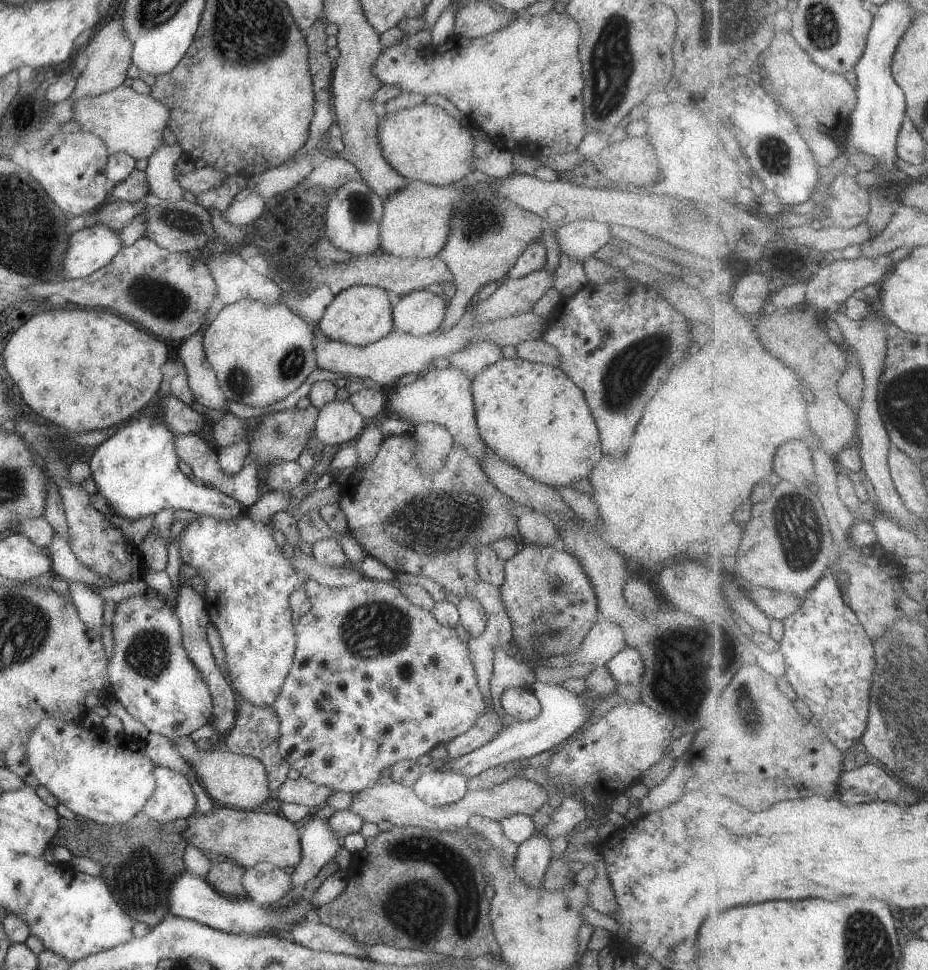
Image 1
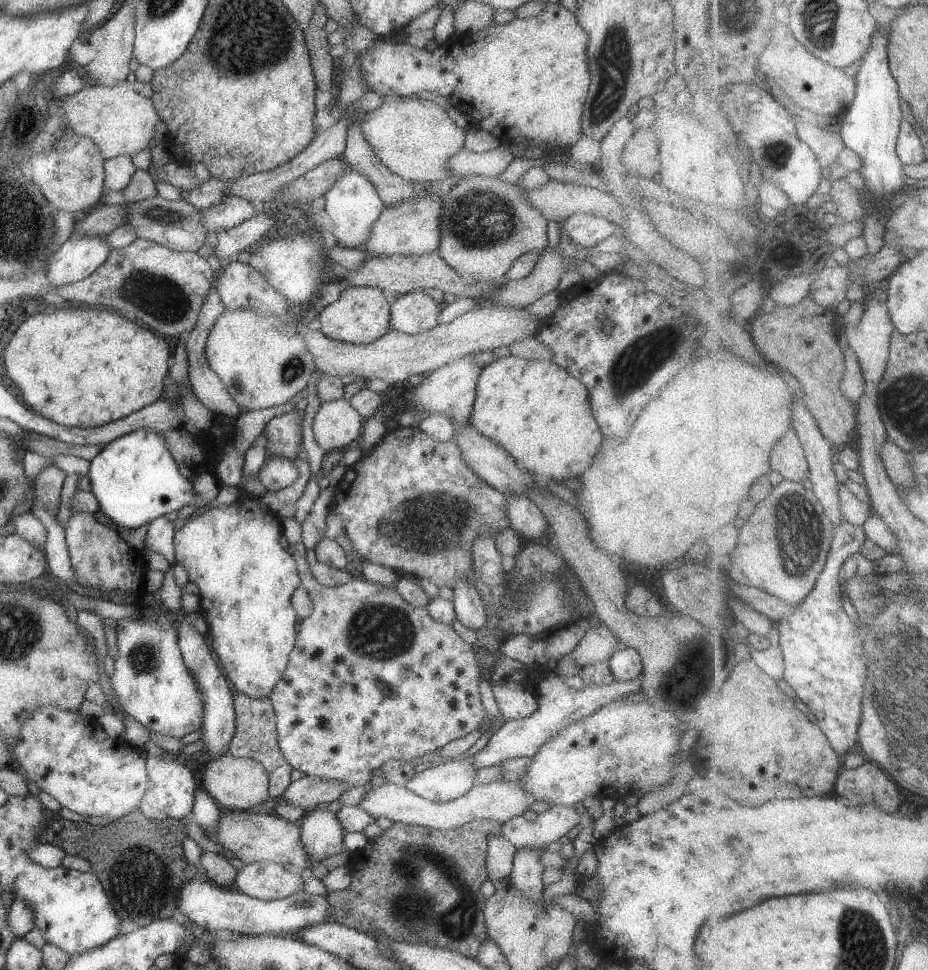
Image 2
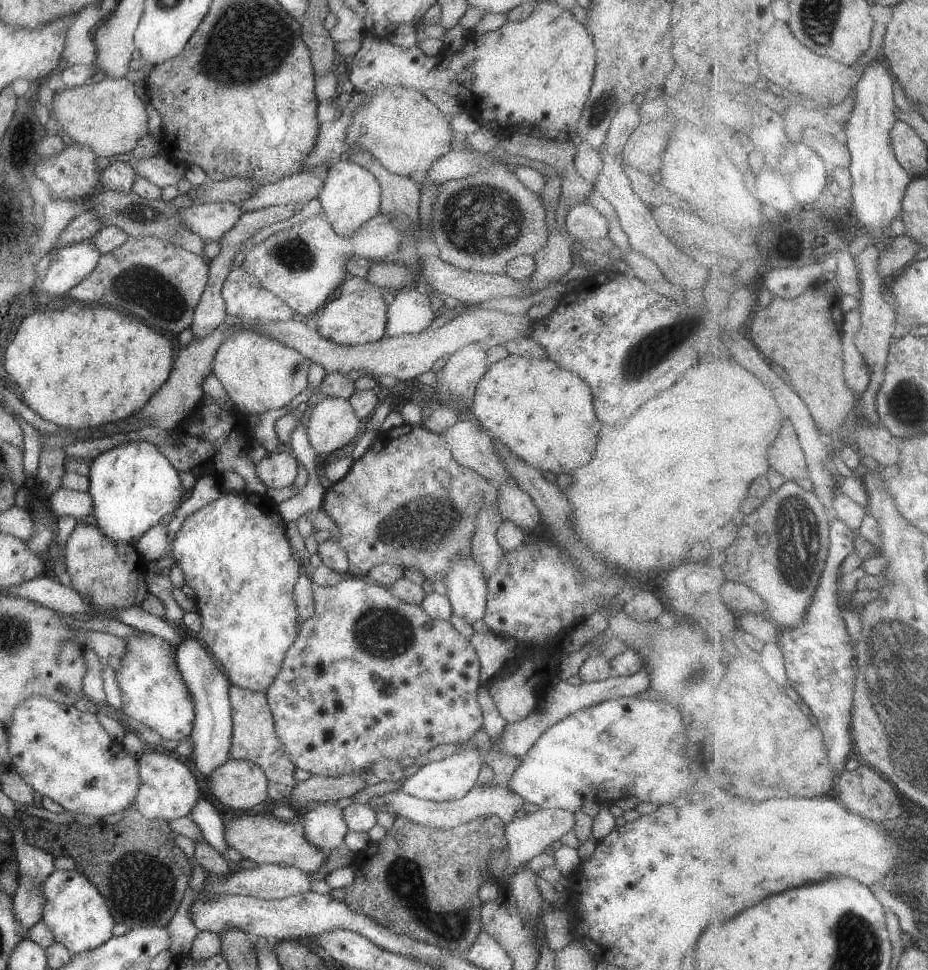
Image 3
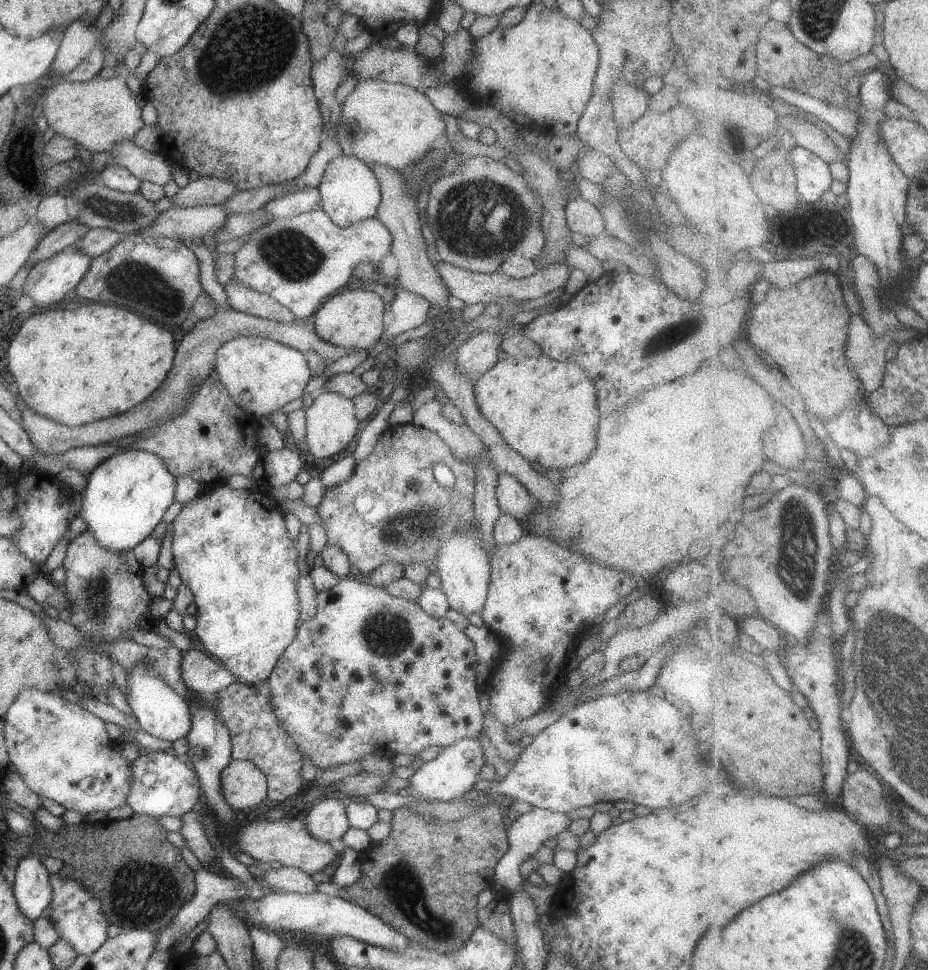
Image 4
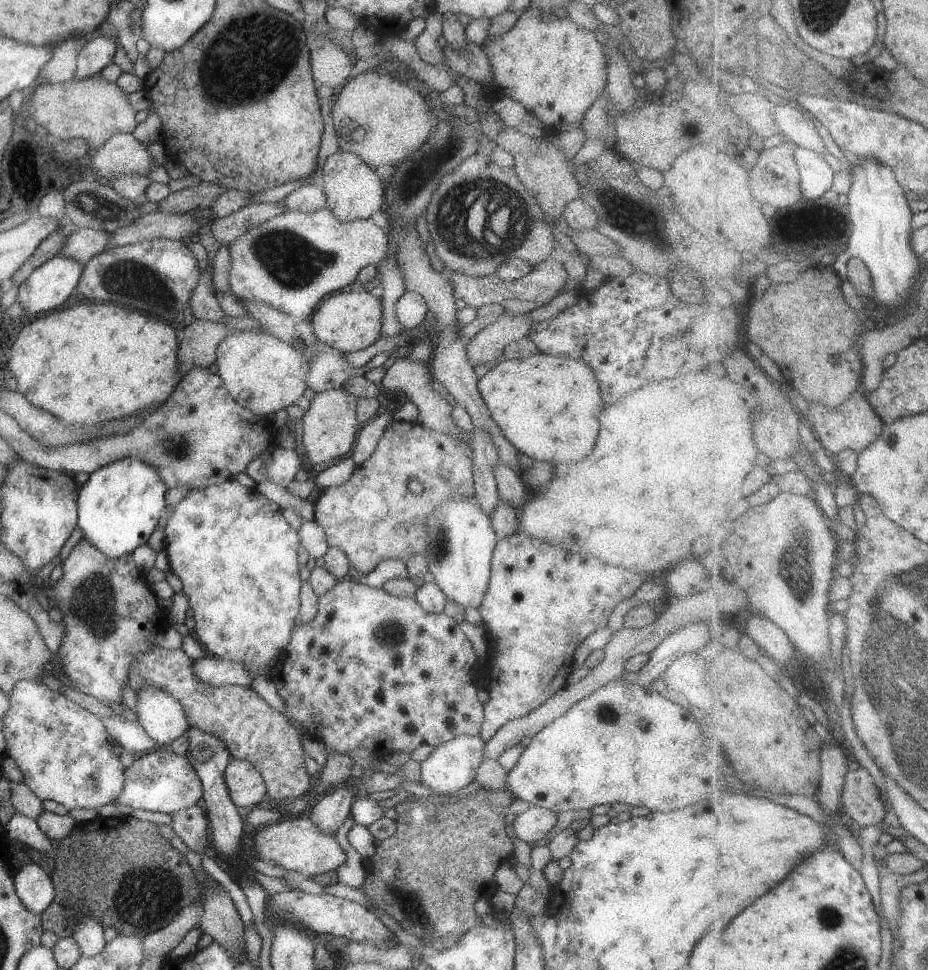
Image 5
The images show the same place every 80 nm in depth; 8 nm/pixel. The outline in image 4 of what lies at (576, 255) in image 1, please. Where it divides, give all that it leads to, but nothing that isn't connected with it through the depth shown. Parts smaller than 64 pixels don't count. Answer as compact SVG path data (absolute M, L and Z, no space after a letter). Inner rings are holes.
M582 198L568 202L563 208L563 213L566 227L570 232L591 238L603 235L603 217L593 205Z

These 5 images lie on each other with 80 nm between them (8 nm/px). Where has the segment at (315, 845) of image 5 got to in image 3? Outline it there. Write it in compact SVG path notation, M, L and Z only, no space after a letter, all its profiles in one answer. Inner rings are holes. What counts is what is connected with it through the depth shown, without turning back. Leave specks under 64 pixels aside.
M247 812L225 824L224 840L229 849L236 850L243 859L255 865L285 863L287 867L294 867L309 874L315 872L327 858L327 854L321 848L309 844L305 839L303 824L299 818L294 821L281 821L271 814L262 816Z

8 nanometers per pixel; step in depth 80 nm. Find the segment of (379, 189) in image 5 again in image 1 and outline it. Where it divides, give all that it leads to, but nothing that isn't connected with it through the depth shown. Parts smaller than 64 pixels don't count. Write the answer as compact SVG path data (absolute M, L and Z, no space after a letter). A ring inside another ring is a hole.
M350 180L330 192L326 207L326 230L328 241L337 249L349 253L353 259L370 255L379 250L379 223L384 213L383 199L379 198L365 183Z

